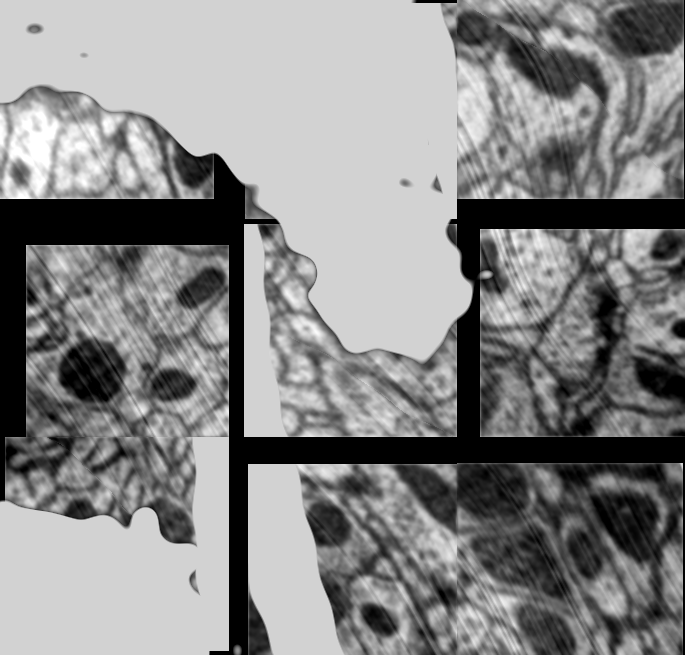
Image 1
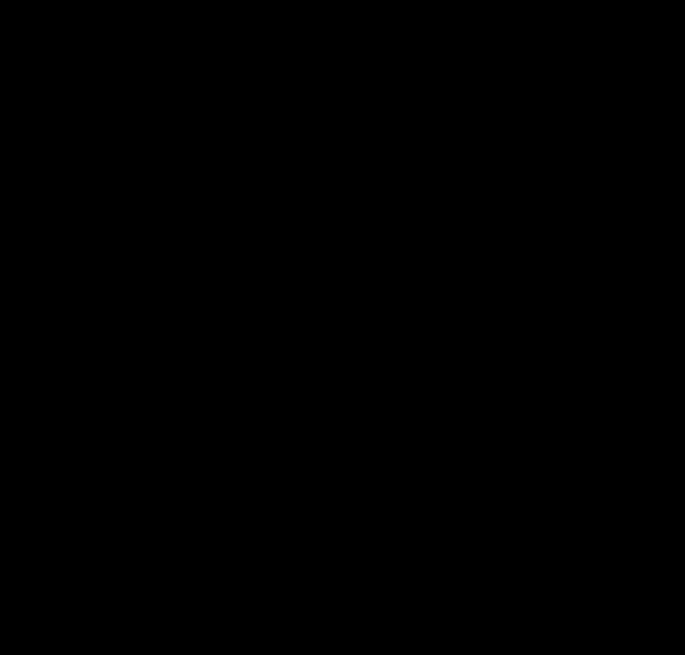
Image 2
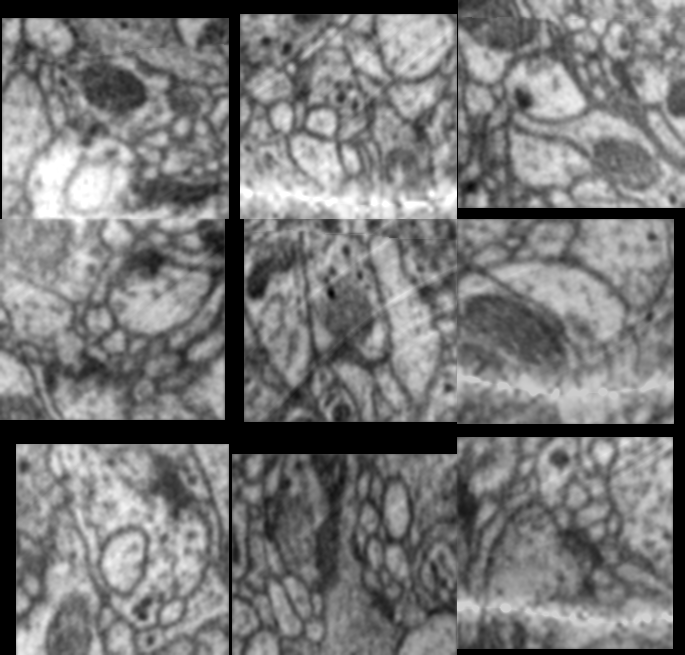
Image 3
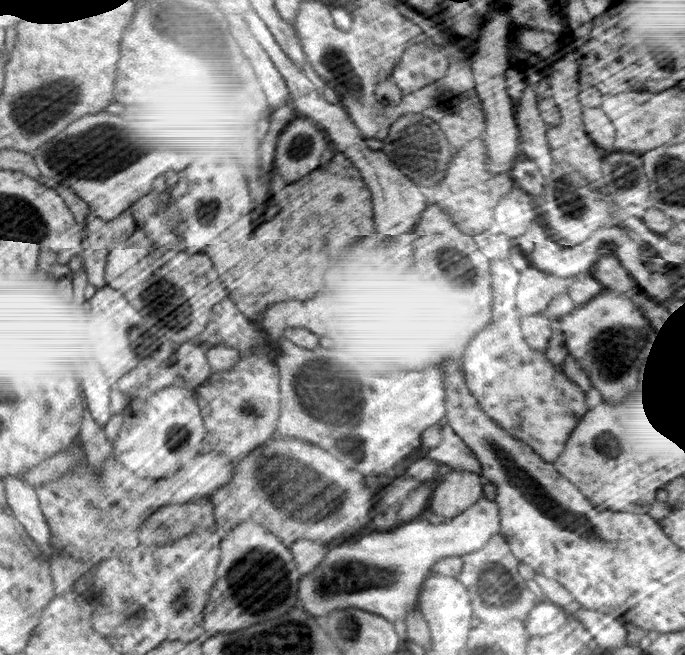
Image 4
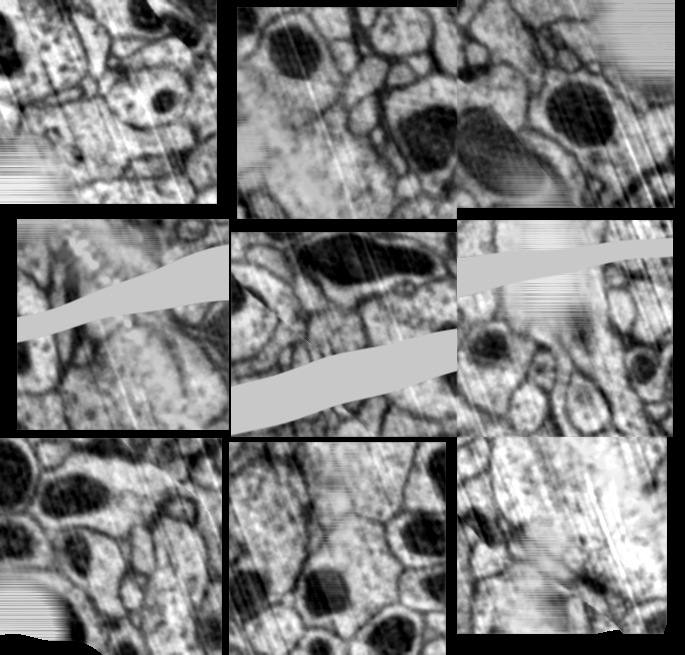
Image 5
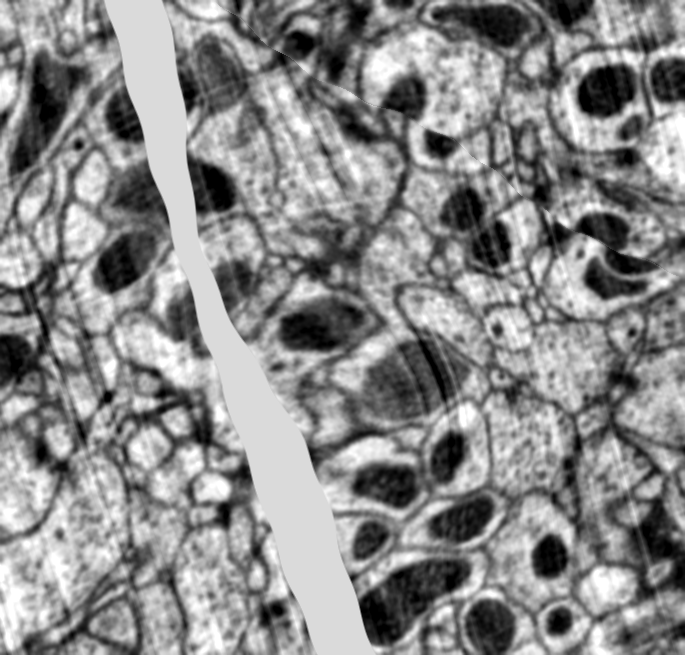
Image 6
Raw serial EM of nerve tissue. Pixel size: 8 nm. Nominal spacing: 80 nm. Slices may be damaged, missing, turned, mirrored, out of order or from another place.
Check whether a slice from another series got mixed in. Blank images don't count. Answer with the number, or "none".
3

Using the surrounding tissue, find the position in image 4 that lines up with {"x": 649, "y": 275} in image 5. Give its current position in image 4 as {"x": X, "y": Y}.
{"x": 623, "y": 97}

